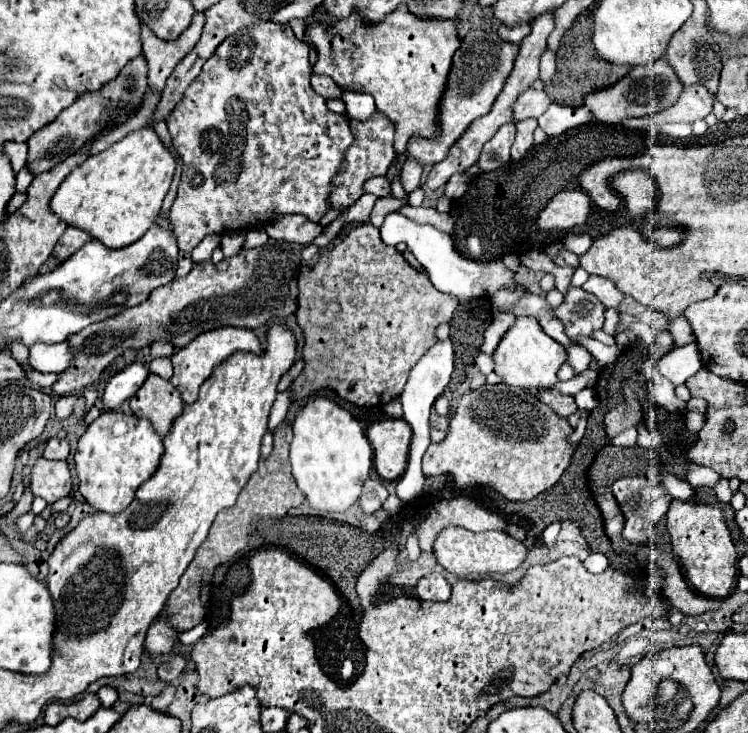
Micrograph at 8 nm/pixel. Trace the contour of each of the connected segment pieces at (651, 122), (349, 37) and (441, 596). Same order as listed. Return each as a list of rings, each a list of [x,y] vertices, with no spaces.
[[[686,86],[680,100],[668,110],[660,112],[658,116],[652,118],[628,118],[622,122],[622,126],[638,130],[638,128],[654,128],[666,122],[694,122],[700,118],[706,118],[714,108],[714,96],[706,90],[696,86]]]
[[[402,4],[400,8],[396,8],[396,12],[388,14],[380,24],[366,26],[356,12],[344,20],[338,20],[334,26],[330,26],[330,30],[326,24],[320,22],[310,24],[306,30],[306,42],[314,44],[318,52],[314,74],[328,74],[342,90],[358,88],[358,92],[368,92],[374,96],[376,108],[382,110],[396,126],[394,148],[402,160],[410,138],[422,136],[426,140],[432,140],[438,134],[436,122],[440,112],[440,100],[446,92],[452,56],[460,48],[458,28],[452,20],[420,20],[412,16]]]
[[[434,572],[434,574],[426,574],[418,586],[416,586],[416,592],[418,592],[418,598],[422,600],[432,600],[432,602],[444,602],[450,598],[452,594],[452,586],[448,584],[448,580]]]

